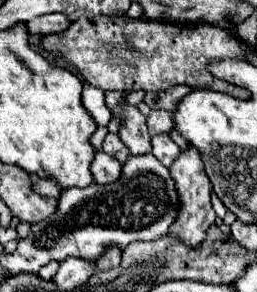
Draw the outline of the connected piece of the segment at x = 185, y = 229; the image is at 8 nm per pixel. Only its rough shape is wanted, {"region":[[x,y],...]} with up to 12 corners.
{"region":[[189,147],[171,165],[181,197],[167,235],[201,245],[217,219],[201,155]]}

